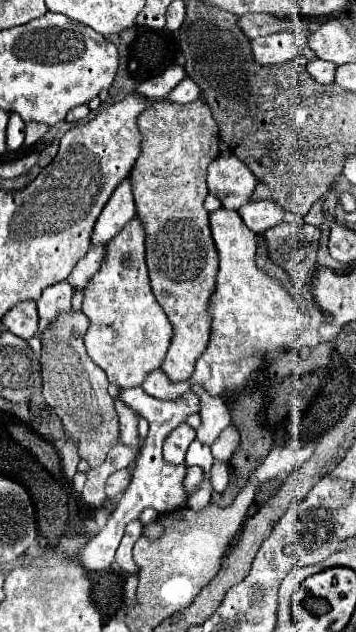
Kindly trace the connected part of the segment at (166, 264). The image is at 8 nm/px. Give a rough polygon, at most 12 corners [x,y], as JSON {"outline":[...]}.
{"outline":[[203,100],[139,114],[129,182],[151,288],[161,370],[209,342],[217,250],[203,200],[219,128]]}

